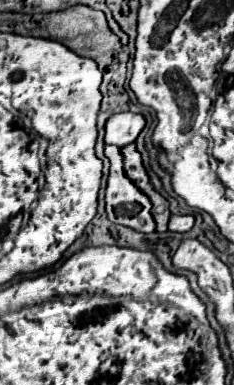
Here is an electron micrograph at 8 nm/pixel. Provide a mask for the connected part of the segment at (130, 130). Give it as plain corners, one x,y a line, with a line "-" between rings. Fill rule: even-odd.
116,113
106,121
106,143
126,147
136,141
144,125
146,119
140,113

